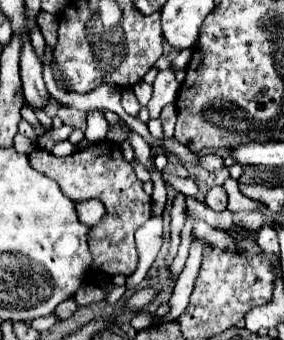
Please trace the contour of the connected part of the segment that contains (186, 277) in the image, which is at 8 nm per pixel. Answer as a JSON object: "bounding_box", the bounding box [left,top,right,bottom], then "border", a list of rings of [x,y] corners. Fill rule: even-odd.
{"bounding_box":[165,240,205,320],"border":[[[195,240],[191,250],[189,250],[189,258],[187,258],[187,264],[175,284],[175,290],[169,298],[169,312],[165,316],[165,320],[177,320],[183,310],[187,308],[189,304],[189,296],[191,296],[191,290],[193,290],[193,284],[195,284],[195,278],[197,278],[197,272],[199,272],[199,266],[201,266],[201,254],[203,254],[203,244],[205,240]]]}

